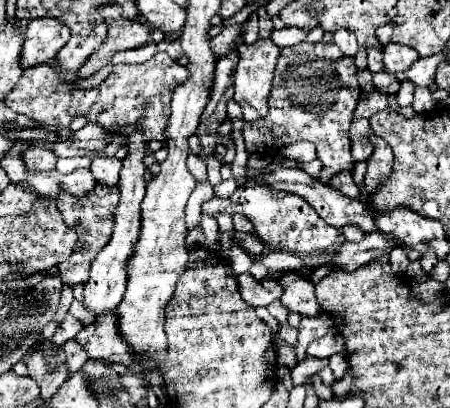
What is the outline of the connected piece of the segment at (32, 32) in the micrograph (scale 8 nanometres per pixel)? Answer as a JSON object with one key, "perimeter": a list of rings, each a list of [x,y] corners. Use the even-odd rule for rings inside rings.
{"perimeter":[[[33,18],[25,32],[21,66],[35,66],[53,60],[69,40],[69,28],[57,18]]]}

